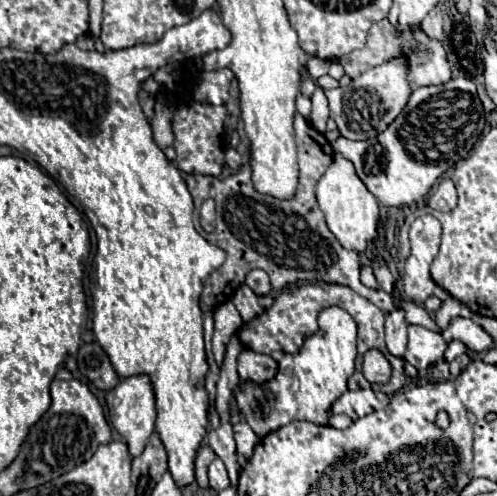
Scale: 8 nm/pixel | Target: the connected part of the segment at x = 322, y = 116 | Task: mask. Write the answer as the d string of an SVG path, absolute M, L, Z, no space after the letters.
M317 86L317 90L313 92L311 102L313 102L311 124L313 124L321 134L325 134L325 124L327 124L327 118L329 118L329 102L327 102L325 90L323 90L321 86Z

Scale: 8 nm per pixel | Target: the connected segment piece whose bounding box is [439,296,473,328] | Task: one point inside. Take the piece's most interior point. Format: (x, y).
(451, 308)

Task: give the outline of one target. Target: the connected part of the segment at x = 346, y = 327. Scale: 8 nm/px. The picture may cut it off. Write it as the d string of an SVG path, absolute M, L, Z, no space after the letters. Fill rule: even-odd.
M337 306L323 308L317 322L319 330L305 338L299 354L291 356L291 364L281 364L283 368L279 368L275 380L261 386L243 384L241 392L237 394L241 416L259 438L293 420L327 424L331 404L347 390L347 380L355 370L357 358L357 324L349 312ZM287 370L291 370L291 374L285 374Z

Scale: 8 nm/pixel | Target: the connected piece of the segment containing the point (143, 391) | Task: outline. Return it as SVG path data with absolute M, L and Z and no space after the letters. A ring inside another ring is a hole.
M137 374L123 378L109 394L107 394L107 408L109 408L109 418L115 430L125 438L131 456L139 456L155 428L155 418L157 418L157 406L155 406L155 390L153 382L147 374Z

